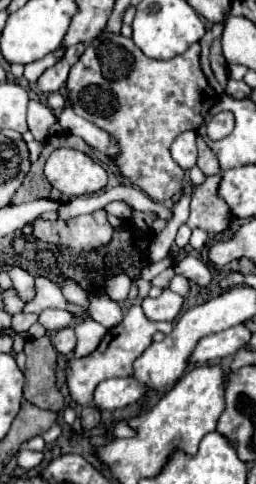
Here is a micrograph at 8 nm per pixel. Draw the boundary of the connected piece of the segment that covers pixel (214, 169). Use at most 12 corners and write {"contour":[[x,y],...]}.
{"contour":[[197,137],[199,161],[205,175],[221,171],[215,153]]}

